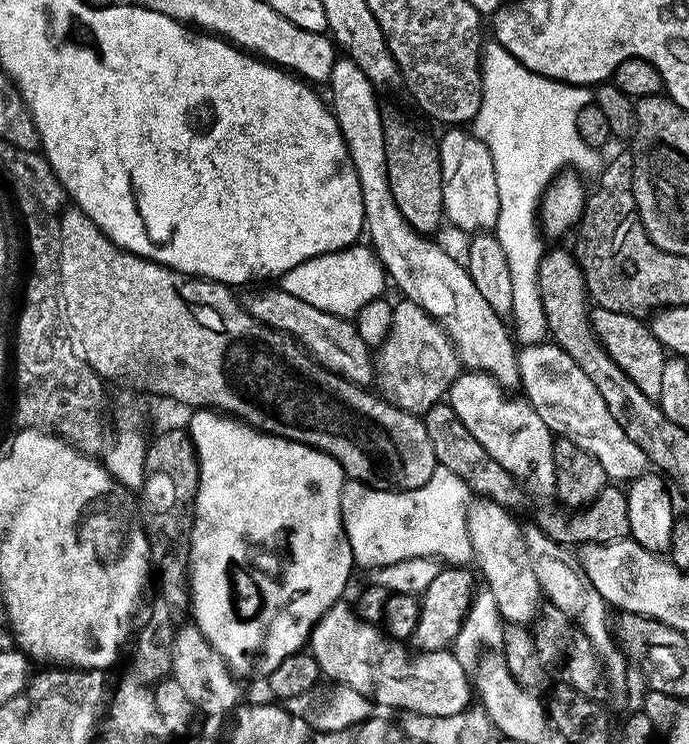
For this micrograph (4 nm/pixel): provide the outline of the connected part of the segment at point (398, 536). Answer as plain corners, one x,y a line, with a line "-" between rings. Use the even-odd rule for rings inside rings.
437,467
434,486
419,488
413,492
383,492
369,488
367,484
353,483
344,497
344,532
352,547
352,558
367,570
394,566
410,558
435,558
448,566
468,566
473,563
472,539
468,529
470,489
458,474

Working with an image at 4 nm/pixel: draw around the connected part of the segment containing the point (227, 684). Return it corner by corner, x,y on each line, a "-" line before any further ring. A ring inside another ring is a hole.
189,624
177,631
175,640
174,659
172,660
172,678
176,680
189,697
190,702
208,717
224,716
235,713
243,703
244,692
237,677
228,663
210,646
208,640
201,634
199,628

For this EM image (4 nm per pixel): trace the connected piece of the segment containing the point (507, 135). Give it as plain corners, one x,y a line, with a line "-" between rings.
495,42
484,45
482,71
484,97
474,122
474,134
490,150
498,178
500,217
494,235
506,252
510,268
520,272
524,292
528,292
528,280
532,280
532,268
536,268
536,251
542,247
538,213
545,192
565,170
585,174
601,167
601,153
582,142
578,132
578,116
593,103
594,97
587,87
560,84
526,70

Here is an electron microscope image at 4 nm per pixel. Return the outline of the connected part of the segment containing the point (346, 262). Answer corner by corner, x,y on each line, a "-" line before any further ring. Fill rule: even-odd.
353,246
342,252
332,252
317,260
308,260
302,266
290,270
282,277
283,291
294,294
315,308
320,308
331,316
354,318
370,302
385,295
386,273
379,256
371,247

